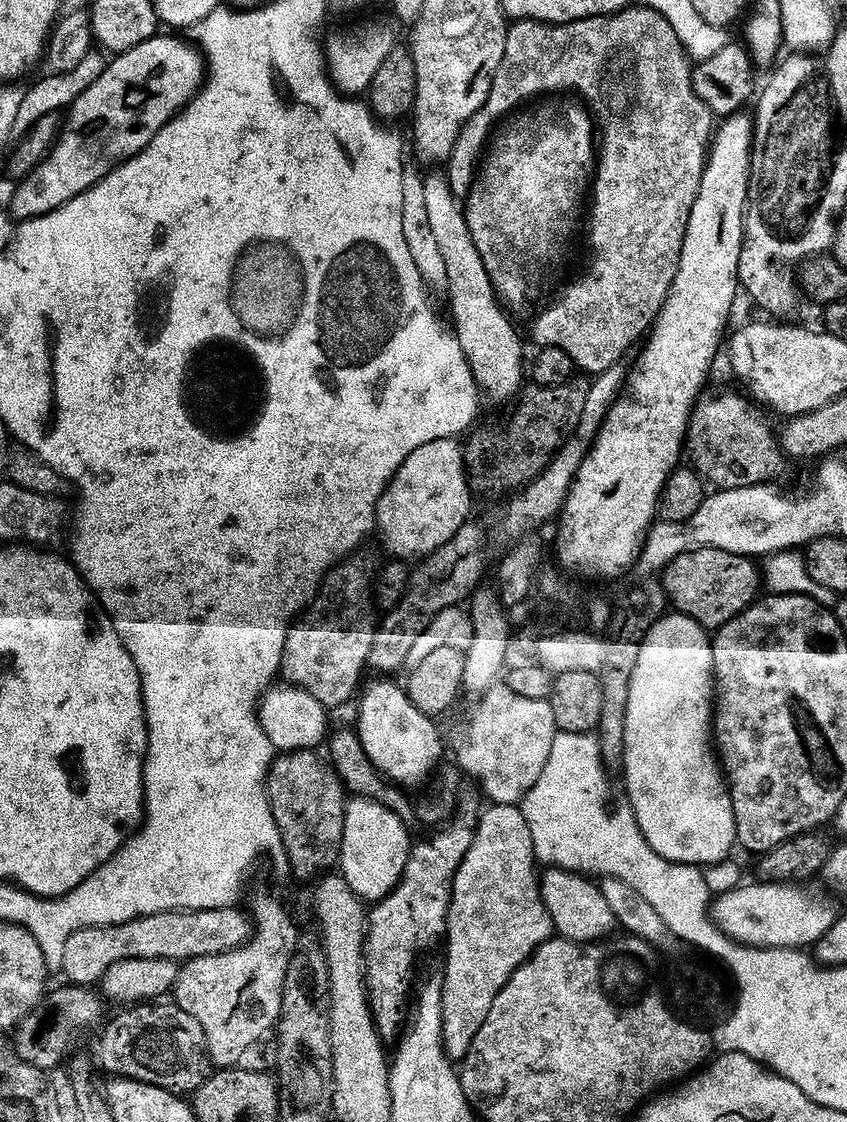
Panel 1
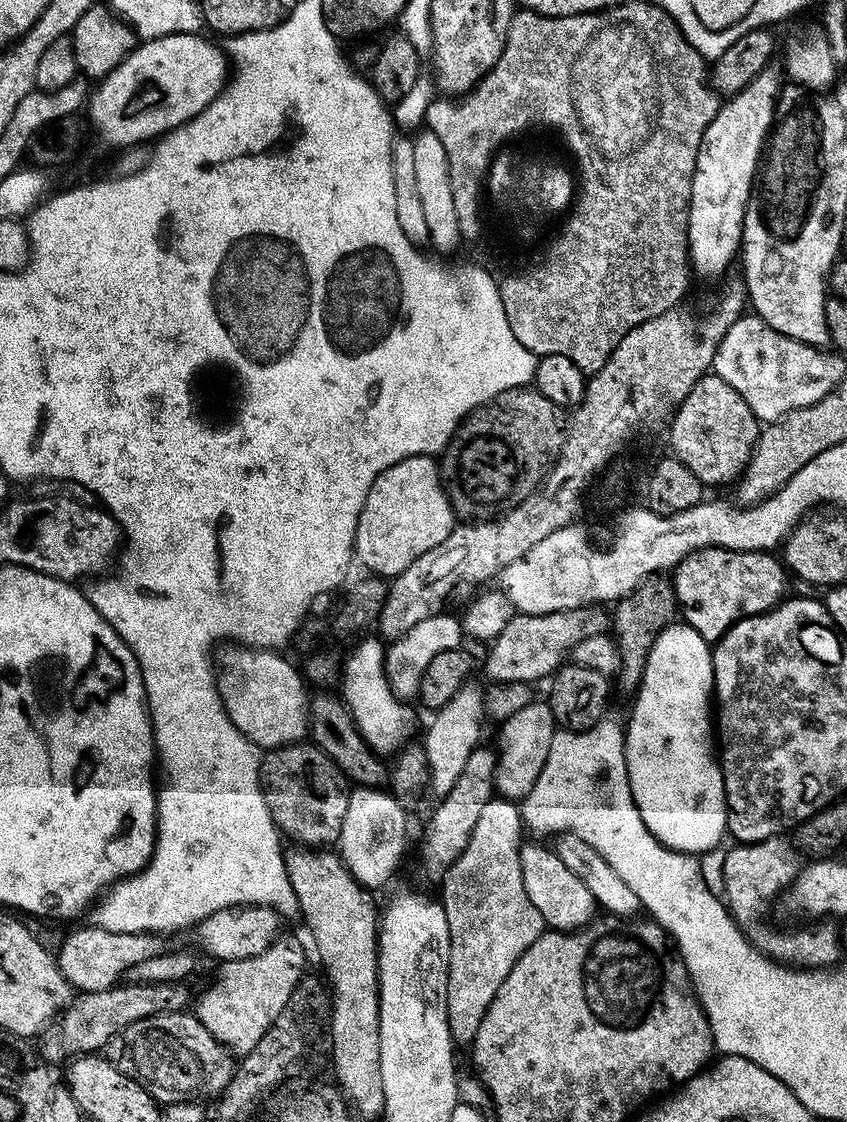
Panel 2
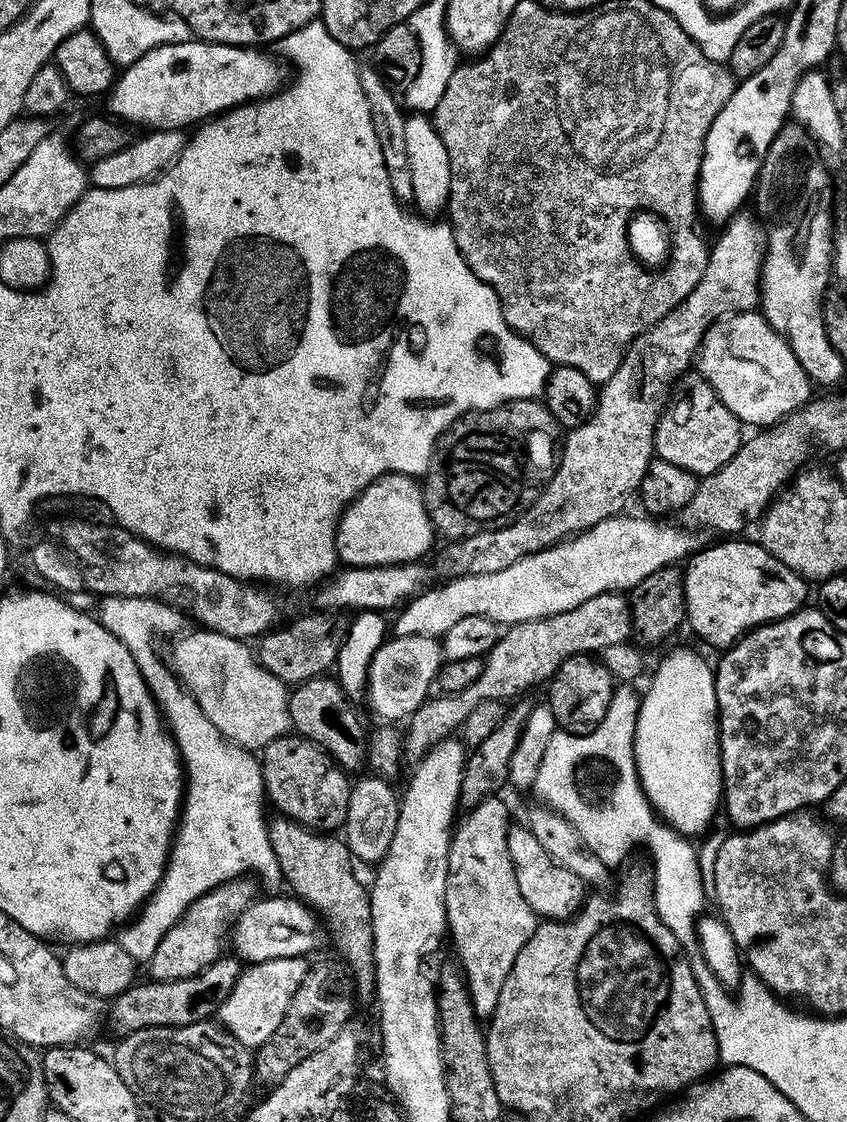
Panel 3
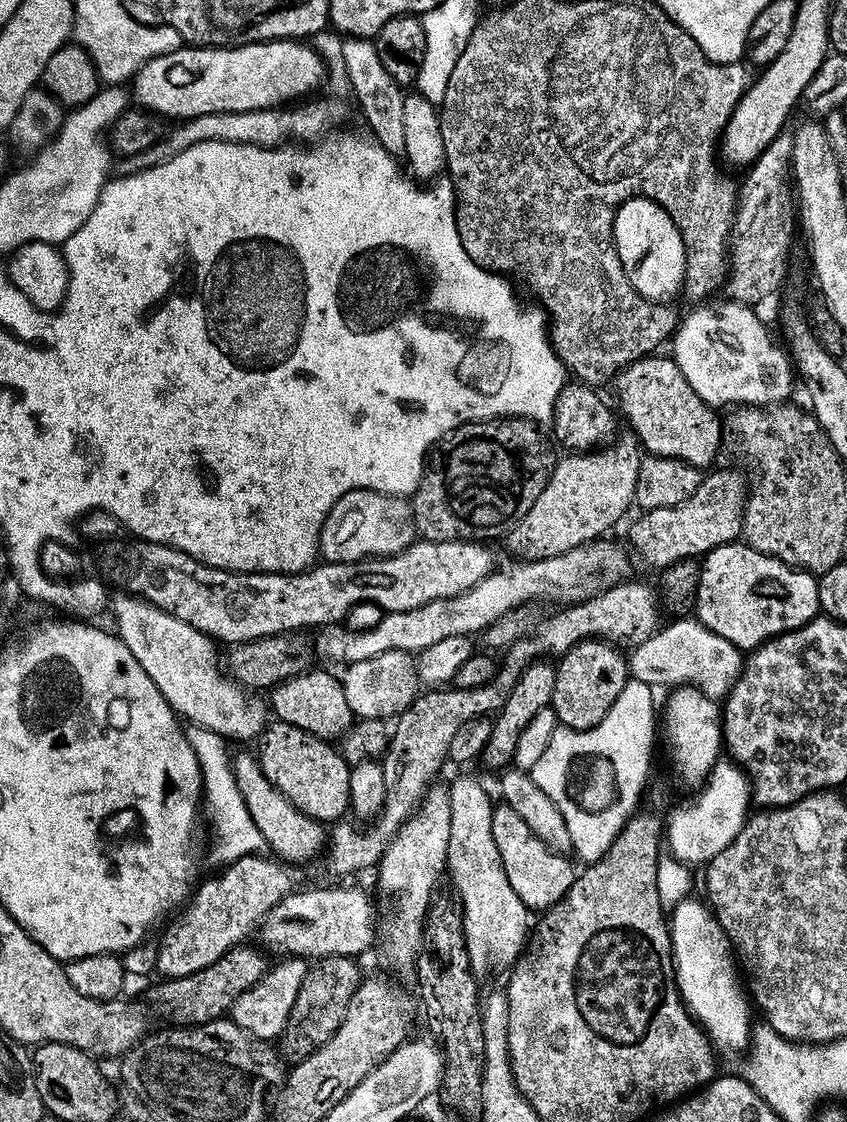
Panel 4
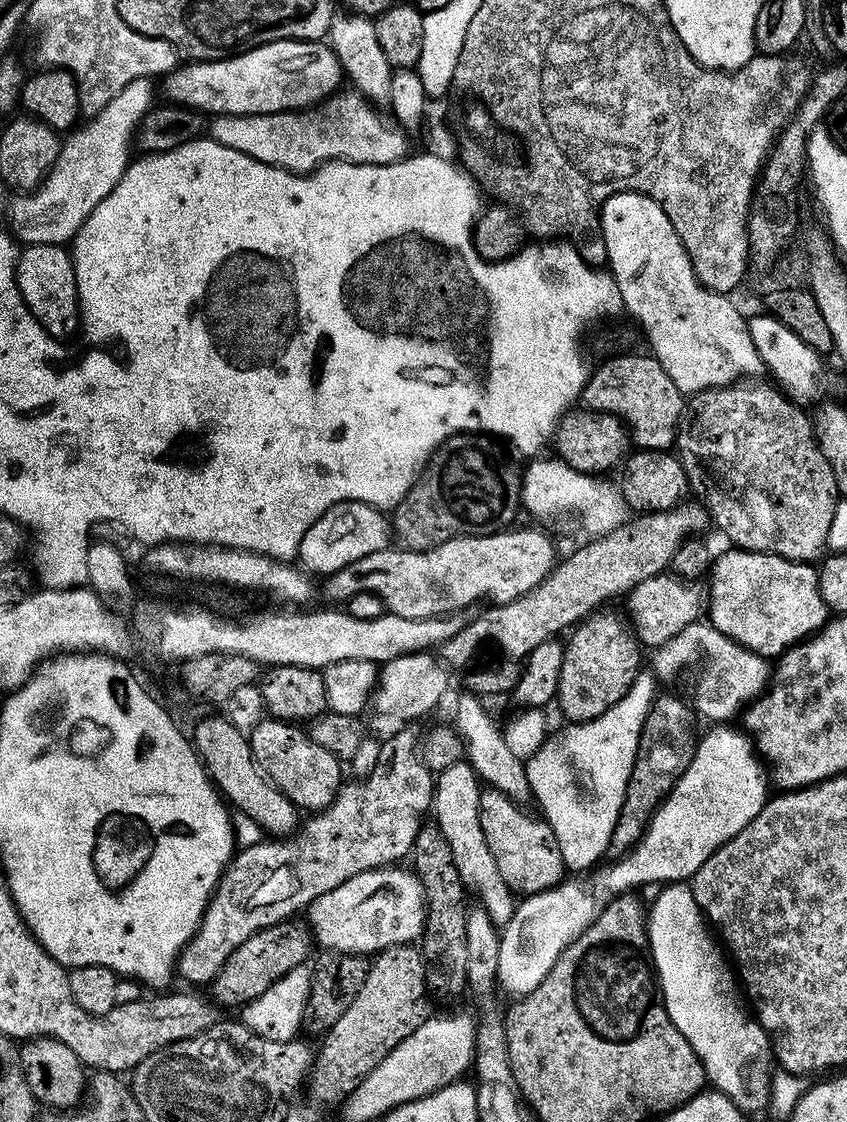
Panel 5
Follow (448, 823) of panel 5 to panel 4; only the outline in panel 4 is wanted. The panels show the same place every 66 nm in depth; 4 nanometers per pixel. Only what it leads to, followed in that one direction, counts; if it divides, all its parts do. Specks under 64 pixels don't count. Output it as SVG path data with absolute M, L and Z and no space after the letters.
M464 776L461 780L456 780L453 784L450 784L448 788L448 797L450 798L450 842L448 843L446 872L449 877L452 875L452 884L456 887L454 896L458 901L460 910L463 912L466 950L469 951L470 962L475 971L480 974L486 971L487 968L511 969L522 956L520 950L524 946L524 935L528 932L528 916L530 916L530 909L524 905L522 898L518 898L518 894L514 894L514 889L510 887L510 878L506 878L506 870L502 870L502 858L498 854L498 846L494 844L494 830L492 829L492 809L494 807L494 800L488 797L487 790L472 776Z

